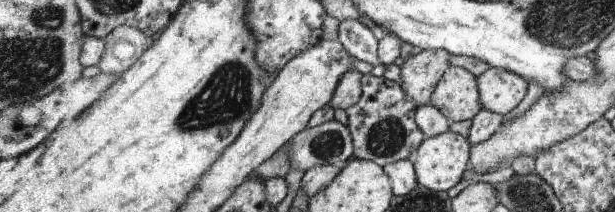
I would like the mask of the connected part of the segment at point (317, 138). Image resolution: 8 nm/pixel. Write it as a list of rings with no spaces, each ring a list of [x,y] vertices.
[[[329,121],[304,129],[288,143],[290,167],[305,172],[314,167],[348,161],[354,156],[354,145],[348,124]]]

